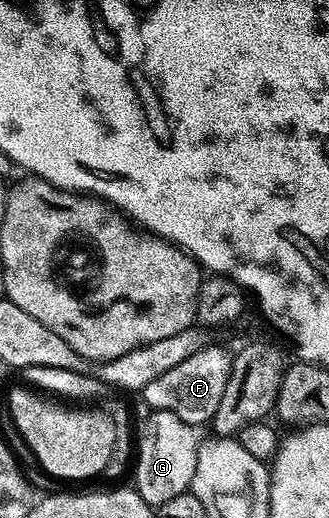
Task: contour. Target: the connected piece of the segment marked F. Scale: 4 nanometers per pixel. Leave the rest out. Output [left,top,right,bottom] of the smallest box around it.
[142,344,232,427]

